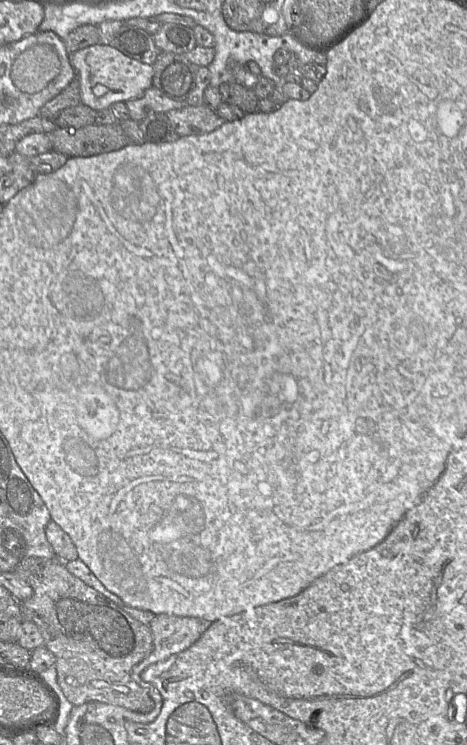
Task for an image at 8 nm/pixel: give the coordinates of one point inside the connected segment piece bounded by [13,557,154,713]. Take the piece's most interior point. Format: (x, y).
(96, 644)

